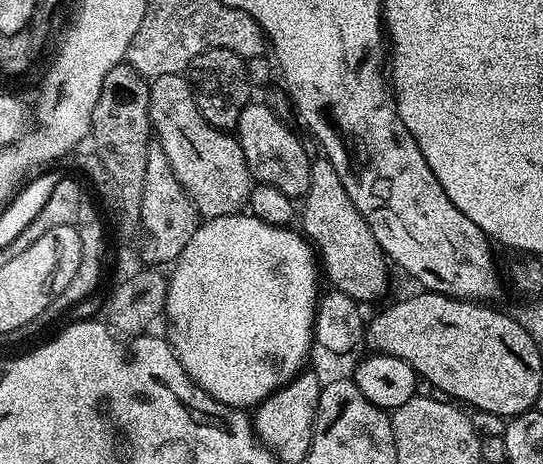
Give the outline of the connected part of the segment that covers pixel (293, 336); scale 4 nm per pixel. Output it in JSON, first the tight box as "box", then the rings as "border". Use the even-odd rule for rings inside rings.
{"box":[163,212,319,408],"border":[[[238,212],[202,221],[197,227],[195,236],[191,236],[188,244],[181,249],[181,254],[172,267],[172,270],[174,269],[173,274],[168,275],[169,290],[165,294],[165,312],[163,315],[164,321],[169,321],[167,341],[173,347],[179,364],[183,364],[187,376],[193,383],[199,389],[206,390],[214,400],[225,406],[238,408],[260,406],[262,400],[270,398],[276,390],[286,386],[292,378],[297,377],[306,369],[305,361],[309,358],[309,349],[314,349],[315,323],[319,313],[319,289],[317,290],[319,258],[304,233],[294,230],[289,226],[267,224],[263,220],[259,220],[252,212]]]}

